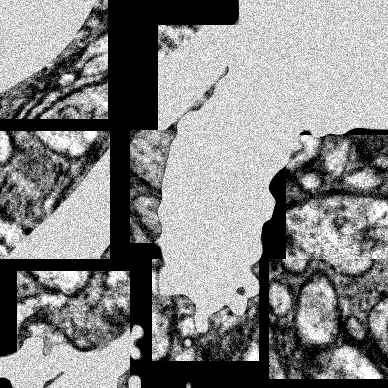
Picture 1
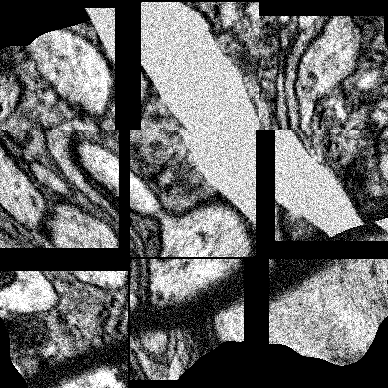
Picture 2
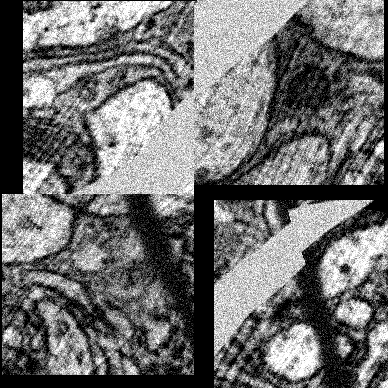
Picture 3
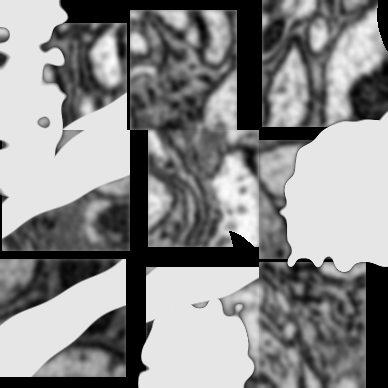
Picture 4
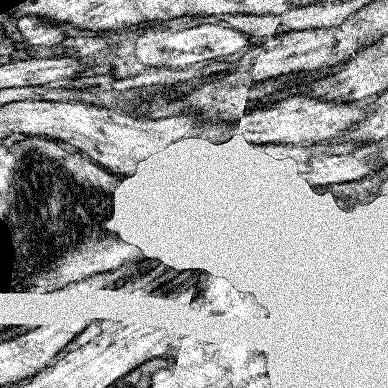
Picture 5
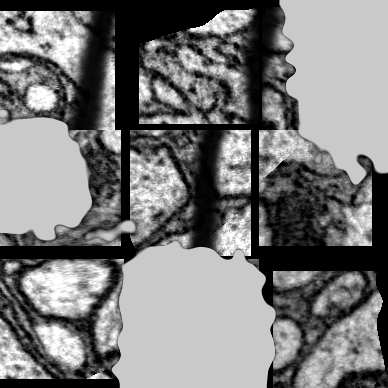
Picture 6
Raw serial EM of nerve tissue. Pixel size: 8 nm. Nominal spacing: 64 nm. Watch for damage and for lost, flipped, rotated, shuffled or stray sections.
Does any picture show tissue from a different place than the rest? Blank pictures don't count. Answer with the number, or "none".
5

